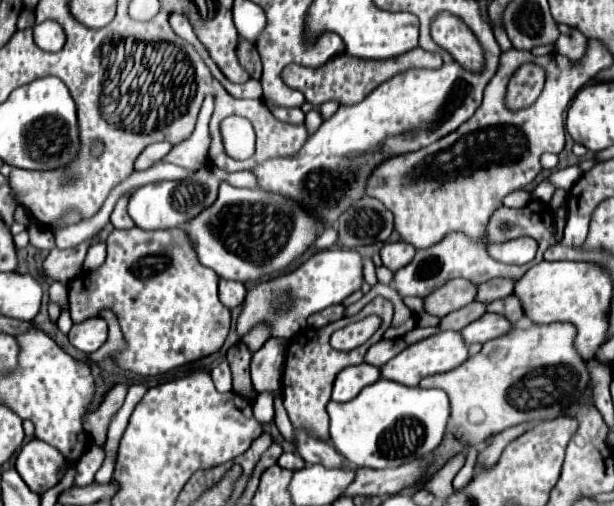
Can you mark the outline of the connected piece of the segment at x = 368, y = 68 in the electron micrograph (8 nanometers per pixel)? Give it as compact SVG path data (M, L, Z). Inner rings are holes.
M413 48L409 54L403 54L403 56L391 58L391 60L357 60L357 58L351 58L349 54L344 53L331 58L331 62L327 62L325 66L319 66L319 68L290 64L283 69L281 77L289 87L301 91L305 100L314 106L320 106L327 100L339 100L341 104L357 104L371 90L375 90L381 82L387 82L395 74L401 74L401 72L411 70L411 68L435 70L441 64L443 62L441 62L439 54L425 52L423 48Z

